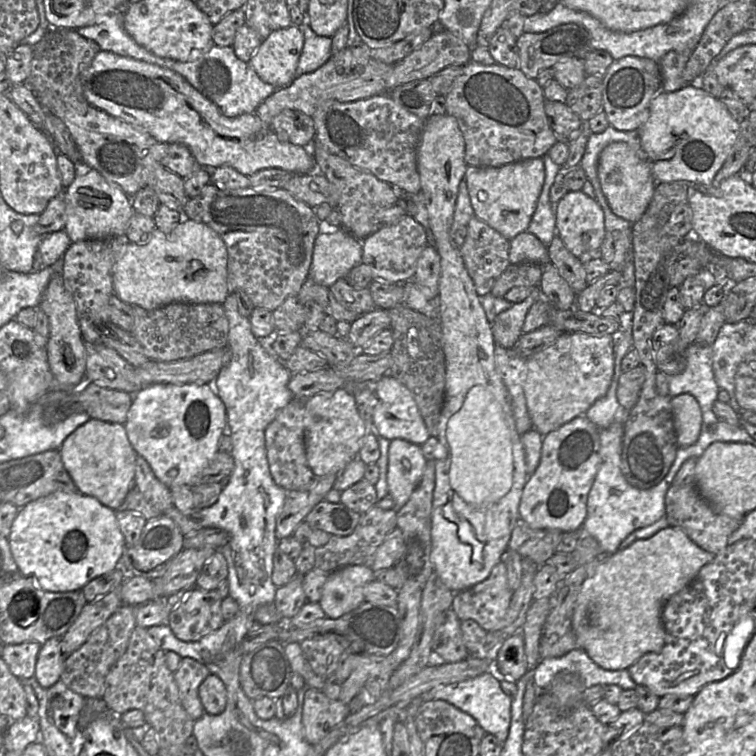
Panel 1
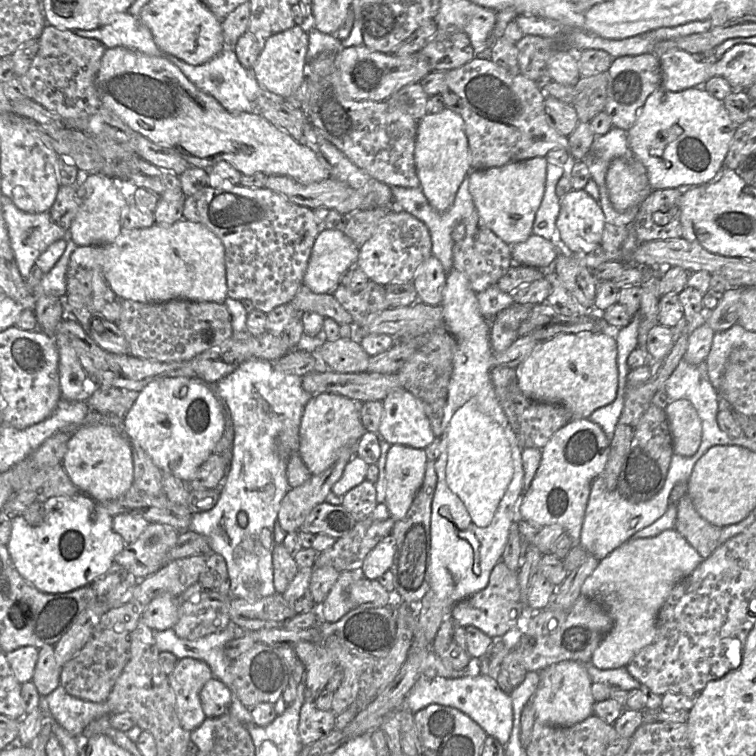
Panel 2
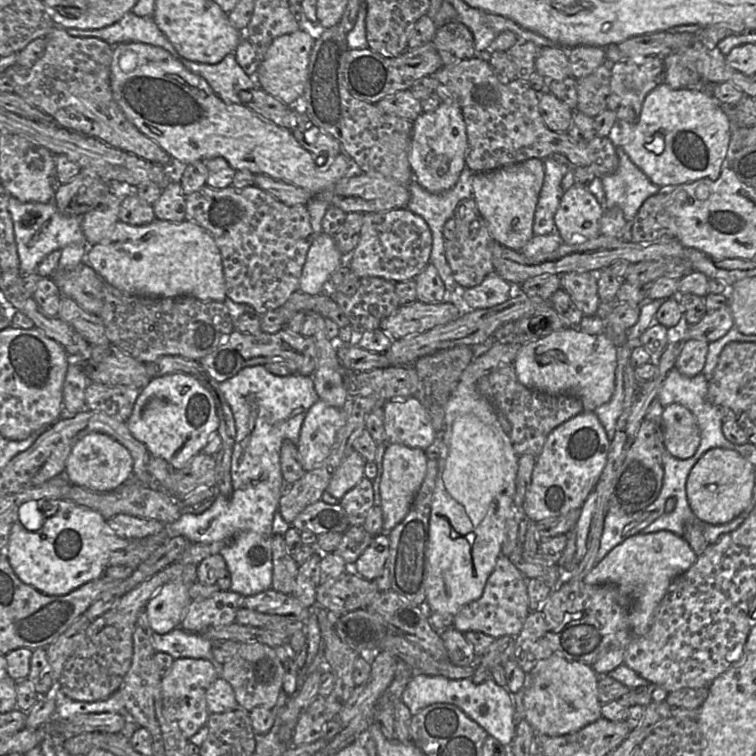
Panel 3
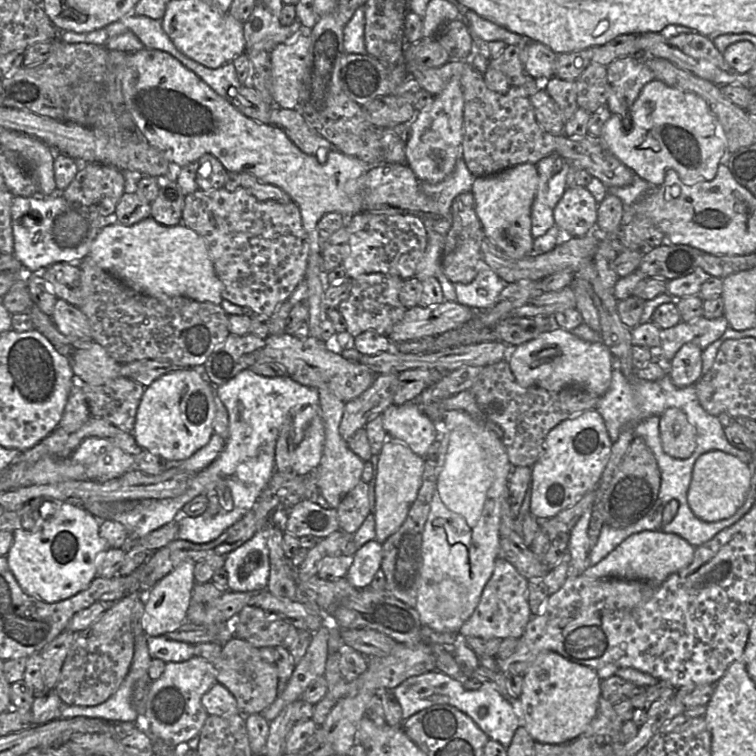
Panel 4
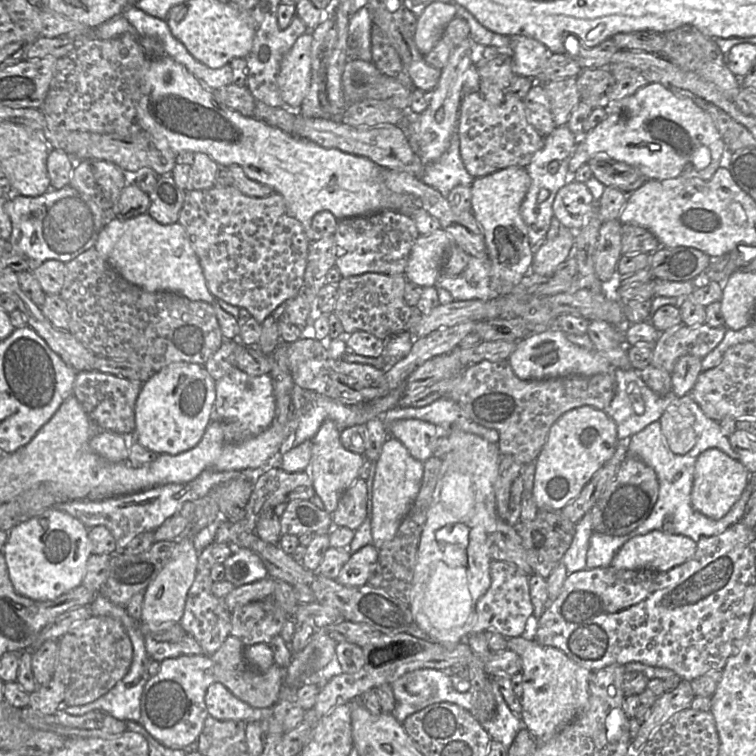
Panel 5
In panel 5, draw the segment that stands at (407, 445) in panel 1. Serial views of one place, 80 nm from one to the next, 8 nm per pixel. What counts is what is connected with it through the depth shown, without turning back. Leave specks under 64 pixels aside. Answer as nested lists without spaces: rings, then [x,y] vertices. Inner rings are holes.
[[[389,436],[376,461],[373,482],[371,533],[372,544],[378,549],[395,536],[403,518],[419,493],[423,474],[424,463],[415,459],[399,440]]]

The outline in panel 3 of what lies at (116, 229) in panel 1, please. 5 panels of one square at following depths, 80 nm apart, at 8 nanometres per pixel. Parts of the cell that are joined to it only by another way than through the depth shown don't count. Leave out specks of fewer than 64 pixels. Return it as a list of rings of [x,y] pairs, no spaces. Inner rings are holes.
[[[110,193],[97,208],[82,216],[82,231],[88,246],[95,245],[106,238],[119,221],[120,198]]]

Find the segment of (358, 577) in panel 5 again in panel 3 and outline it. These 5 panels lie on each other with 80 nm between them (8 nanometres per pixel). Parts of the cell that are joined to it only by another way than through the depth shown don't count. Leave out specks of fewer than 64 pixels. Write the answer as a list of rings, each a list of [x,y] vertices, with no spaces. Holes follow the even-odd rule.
[[[388,533],[374,536],[371,544],[362,552],[354,565],[349,568],[362,578],[373,581],[385,568],[389,556]]]

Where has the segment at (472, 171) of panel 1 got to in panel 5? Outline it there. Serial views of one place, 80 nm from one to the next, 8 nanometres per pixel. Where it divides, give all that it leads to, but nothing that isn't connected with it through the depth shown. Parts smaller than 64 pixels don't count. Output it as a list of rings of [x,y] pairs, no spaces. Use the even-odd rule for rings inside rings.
[[[511,166],[475,178],[471,184],[472,213],[480,225],[490,261],[490,288],[499,296],[510,294],[522,278],[530,272],[533,247],[528,238],[520,206],[531,184],[525,167]]]

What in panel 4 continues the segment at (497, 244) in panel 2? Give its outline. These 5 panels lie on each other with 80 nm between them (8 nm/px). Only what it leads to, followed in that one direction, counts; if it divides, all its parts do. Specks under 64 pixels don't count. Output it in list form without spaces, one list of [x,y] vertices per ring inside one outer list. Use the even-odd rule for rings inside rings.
[[[464,192],[454,198],[450,217],[452,226],[446,235],[442,257],[442,270],[452,283],[471,283],[486,264],[480,251],[480,240],[484,233],[482,224],[476,214],[475,199],[470,192]]]

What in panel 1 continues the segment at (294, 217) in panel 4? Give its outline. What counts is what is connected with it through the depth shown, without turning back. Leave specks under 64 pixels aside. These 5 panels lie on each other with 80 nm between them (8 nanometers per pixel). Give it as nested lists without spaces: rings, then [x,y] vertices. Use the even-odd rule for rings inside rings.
[[[209,183],[200,194],[190,198],[183,208],[183,219],[204,223],[224,241],[228,253],[227,285],[230,293],[244,292],[256,308],[273,312],[290,297],[297,297],[309,277],[314,244],[321,233],[321,222],[315,208],[294,197],[285,189],[257,190],[254,188],[221,190]]]

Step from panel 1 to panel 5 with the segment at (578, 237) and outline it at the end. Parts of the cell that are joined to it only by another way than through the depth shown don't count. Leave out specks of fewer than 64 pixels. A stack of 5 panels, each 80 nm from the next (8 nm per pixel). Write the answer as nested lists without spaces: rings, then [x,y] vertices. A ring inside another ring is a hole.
[[[569,180],[555,196],[552,205],[553,216],[562,226],[576,232],[587,223],[587,218],[595,209],[595,204],[585,183]]]

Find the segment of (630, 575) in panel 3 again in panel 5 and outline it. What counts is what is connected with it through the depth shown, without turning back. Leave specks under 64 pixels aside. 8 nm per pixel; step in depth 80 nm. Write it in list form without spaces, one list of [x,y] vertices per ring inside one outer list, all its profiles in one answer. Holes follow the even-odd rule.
[[[653,530],[638,535],[625,542],[614,556],[611,566],[616,569],[650,569],[666,572],[688,561],[696,552],[697,542],[683,535],[667,534],[662,530]]]

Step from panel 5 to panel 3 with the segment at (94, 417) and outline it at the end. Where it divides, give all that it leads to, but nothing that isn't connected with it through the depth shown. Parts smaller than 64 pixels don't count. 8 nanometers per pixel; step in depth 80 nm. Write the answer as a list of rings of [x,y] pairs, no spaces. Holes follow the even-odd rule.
[[[89,382],[85,389],[85,409],[102,412],[121,422],[131,415],[140,390]]]

